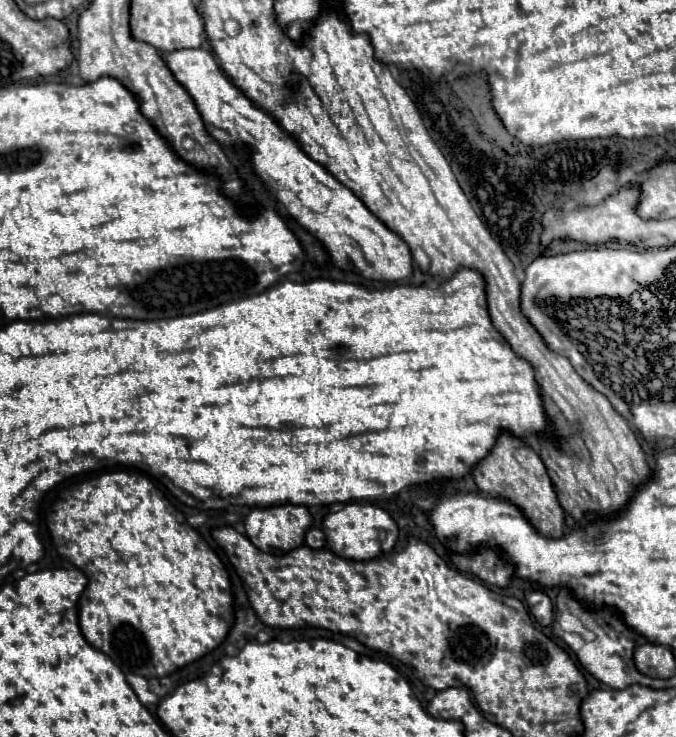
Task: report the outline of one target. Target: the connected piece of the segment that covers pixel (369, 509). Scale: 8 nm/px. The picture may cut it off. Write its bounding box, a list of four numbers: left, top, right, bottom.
[322,503,398,561]

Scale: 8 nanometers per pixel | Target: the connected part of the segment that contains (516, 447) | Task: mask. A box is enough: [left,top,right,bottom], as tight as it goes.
[474,433,566,539]

